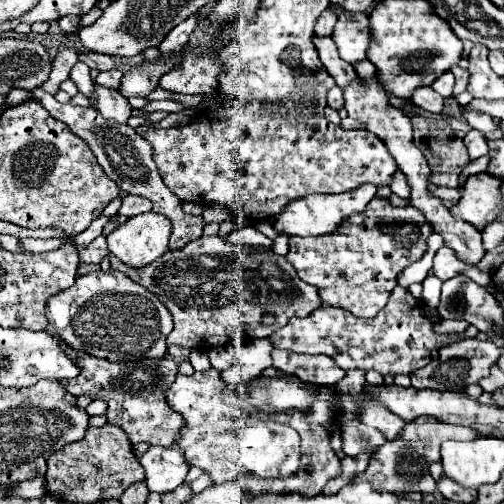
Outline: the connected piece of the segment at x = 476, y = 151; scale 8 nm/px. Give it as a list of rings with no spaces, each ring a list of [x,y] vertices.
[[[470,130],[470,132],[464,136],[464,144],[466,144],[472,160],[488,154],[488,142],[486,142],[484,134],[480,134],[478,130]]]

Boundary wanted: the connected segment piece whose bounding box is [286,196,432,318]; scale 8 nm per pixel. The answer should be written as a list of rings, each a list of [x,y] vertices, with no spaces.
[[[374,196],[364,212],[354,214],[348,220],[344,220],[334,234],[310,236],[310,238],[292,236],[290,252],[288,252],[286,260],[296,268],[298,276],[304,282],[318,288],[318,294],[324,304],[340,306],[340,308],[352,312],[354,316],[372,318],[386,306],[388,296],[390,296],[392,288],[396,286],[398,272],[424,256],[424,252],[428,250],[426,240],[430,234],[432,234],[430,222],[416,208],[412,208],[412,206],[394,208],[394,206],[390,206],[390,202],[386,198]]]

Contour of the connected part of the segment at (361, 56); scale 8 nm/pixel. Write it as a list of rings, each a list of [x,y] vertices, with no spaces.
[[[344,12],[338,18],[332,40],[336,42],[338,52],[346,62],[356,64],[356,62],[366,60],[366,50],[370,44],[368,16],[362,12],[358,12],[358,14]]]

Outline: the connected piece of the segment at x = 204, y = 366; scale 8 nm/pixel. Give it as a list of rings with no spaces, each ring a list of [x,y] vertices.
[[[192,350],[190,352],[190,364],[192,364],[192,368],[194,370],[208,370],[210,368],[210,358],[208,358],[208,354],[206,352],[202,352],[202,350]]]

